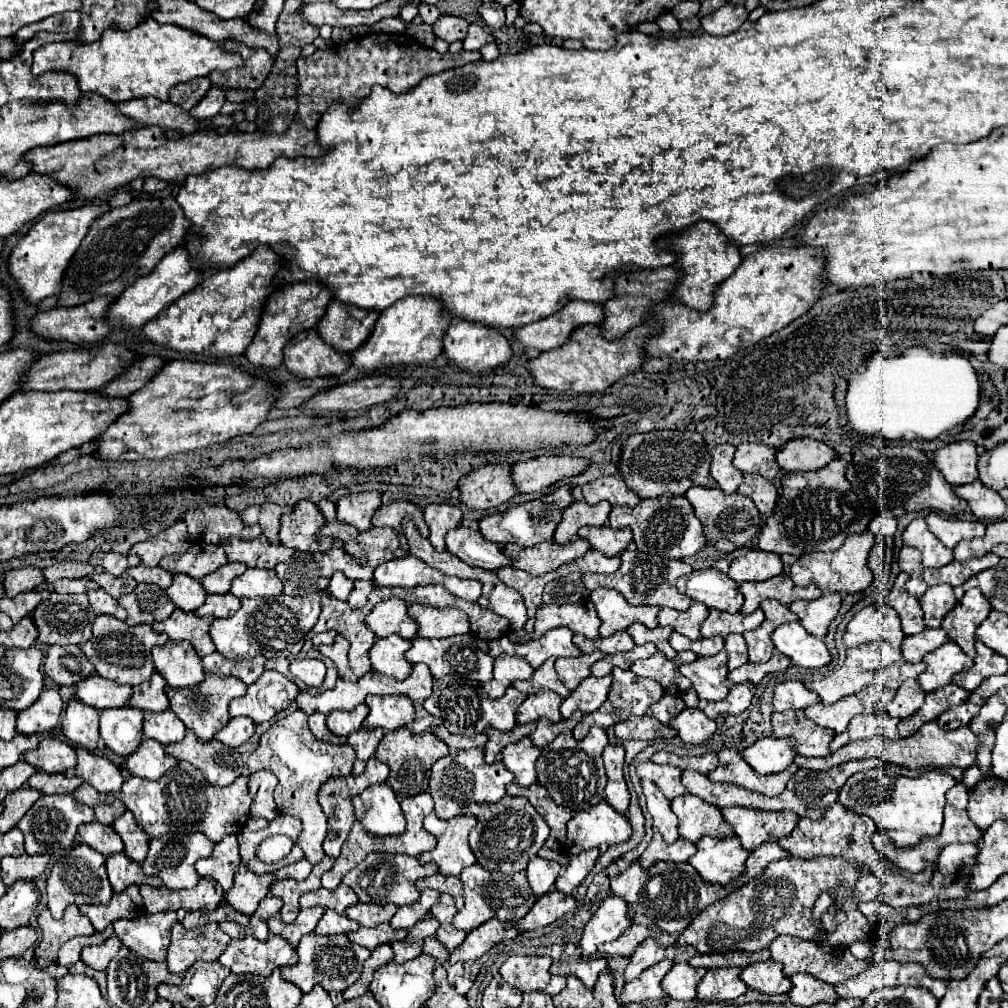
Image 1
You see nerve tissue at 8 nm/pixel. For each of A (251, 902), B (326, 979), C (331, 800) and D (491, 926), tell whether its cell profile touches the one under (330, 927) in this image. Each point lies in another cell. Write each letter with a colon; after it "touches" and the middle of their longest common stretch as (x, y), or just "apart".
A: apart
B: touches (328, 935)
C: apart
D: apart

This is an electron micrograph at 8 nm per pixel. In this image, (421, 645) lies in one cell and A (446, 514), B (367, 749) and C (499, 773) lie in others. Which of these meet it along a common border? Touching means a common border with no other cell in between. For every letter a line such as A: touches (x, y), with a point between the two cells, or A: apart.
A: apart
B: apart
C: apart

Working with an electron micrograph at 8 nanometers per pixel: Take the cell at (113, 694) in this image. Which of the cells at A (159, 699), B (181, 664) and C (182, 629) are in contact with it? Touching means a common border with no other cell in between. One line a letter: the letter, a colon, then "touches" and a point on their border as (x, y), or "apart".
A: touches (129, 695)
B: apart
C: apart

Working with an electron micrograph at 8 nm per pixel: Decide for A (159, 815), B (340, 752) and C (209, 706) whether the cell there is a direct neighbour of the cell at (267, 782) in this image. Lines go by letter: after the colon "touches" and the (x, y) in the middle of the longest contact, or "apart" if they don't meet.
A: touches (249, 793)
B: touches (274, 788)
C: apart

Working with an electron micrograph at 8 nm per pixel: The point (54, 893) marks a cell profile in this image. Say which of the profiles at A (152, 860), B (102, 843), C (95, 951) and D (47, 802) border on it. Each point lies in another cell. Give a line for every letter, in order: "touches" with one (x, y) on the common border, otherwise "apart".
A: apart
B: touches (91, 847)
C: apart
D: touches (70, 848)

